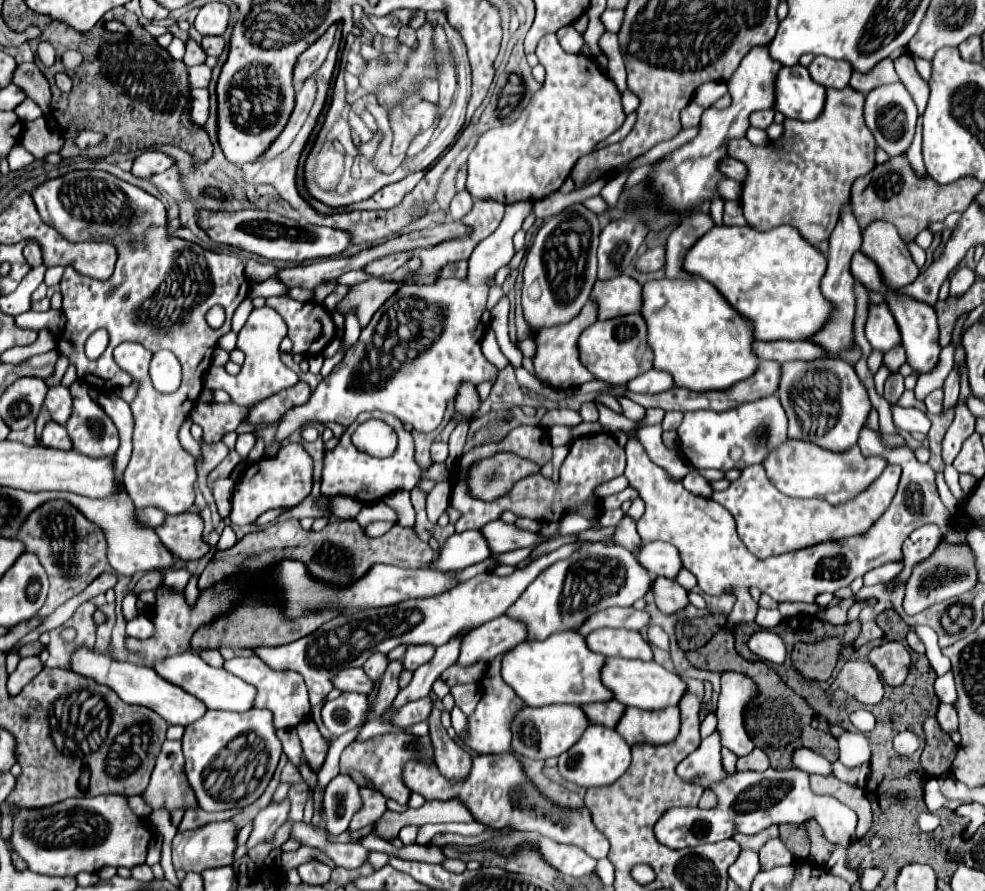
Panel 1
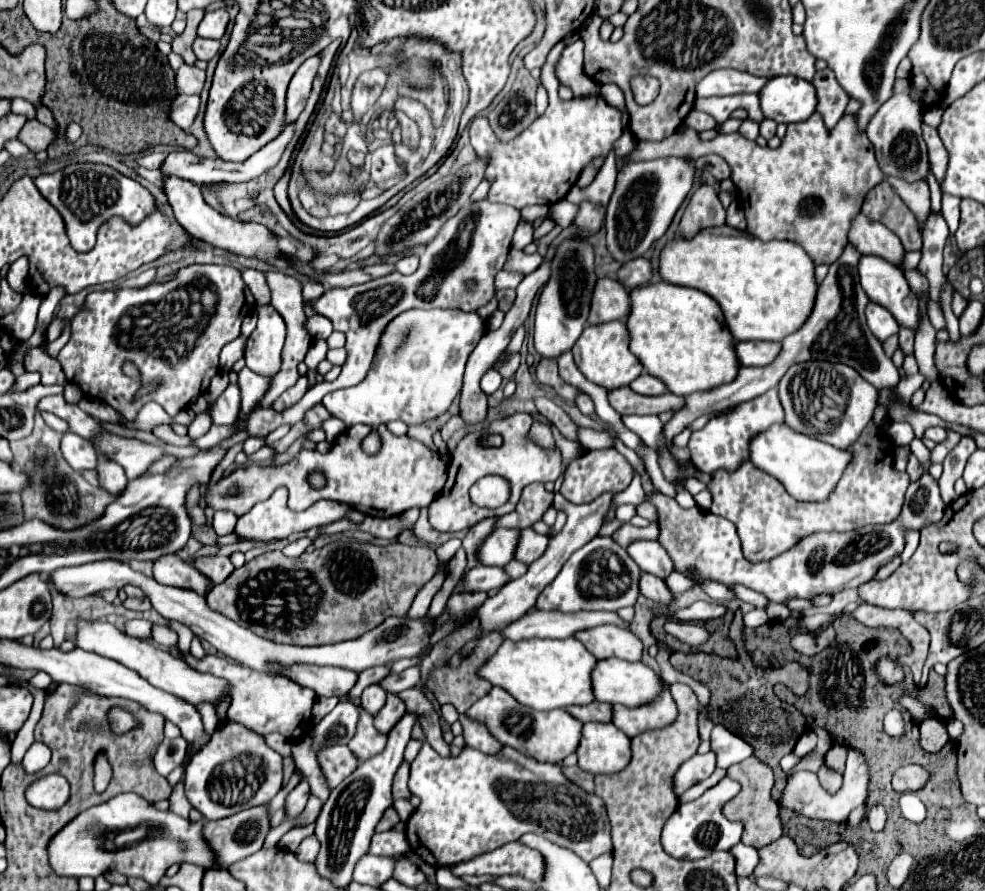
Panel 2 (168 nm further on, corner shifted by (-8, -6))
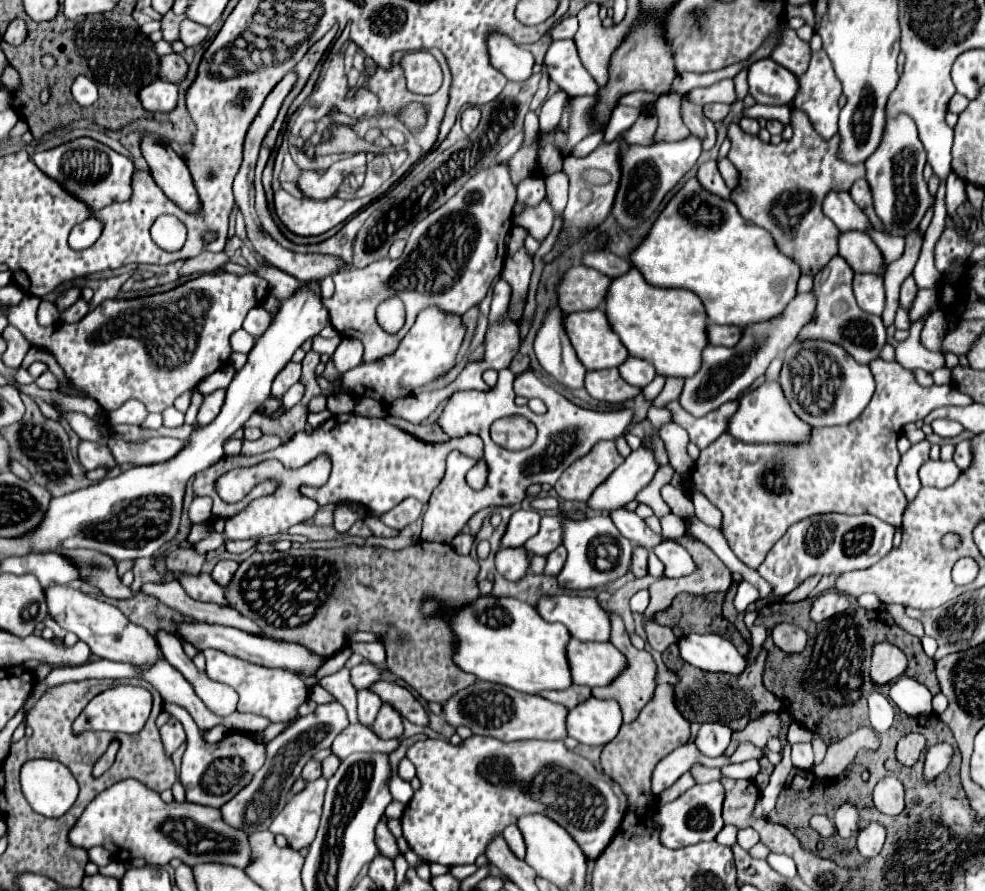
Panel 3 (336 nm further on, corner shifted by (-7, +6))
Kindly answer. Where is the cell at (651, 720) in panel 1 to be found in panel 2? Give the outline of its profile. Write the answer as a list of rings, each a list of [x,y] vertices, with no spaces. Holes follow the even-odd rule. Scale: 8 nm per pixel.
[[[666,688],[656,702],[646,704],[642,708],[626,708],[626,706],[616,704],[612,724],[620,728],[628,738],[634,738],[640,732],[666,728],[676,718],[678,718],[678,708],[670,696],[670,690]]]

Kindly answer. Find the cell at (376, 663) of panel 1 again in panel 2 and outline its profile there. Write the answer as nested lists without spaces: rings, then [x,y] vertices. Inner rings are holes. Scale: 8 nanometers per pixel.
[[[370,684],[362,696],[360,696],[360,702],[362,702],[362,708],[368,712],[368,714],[378,714],[378,710],[384,706],[386,702],[386,692],[384,688],[380,688],[378,684]]]

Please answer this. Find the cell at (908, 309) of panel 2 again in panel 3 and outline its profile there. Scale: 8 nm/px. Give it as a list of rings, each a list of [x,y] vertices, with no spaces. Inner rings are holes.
[[[841,232],[839,256],[847,260],[853,272],[873,272],[883,276],[883,256],[865,232]]]

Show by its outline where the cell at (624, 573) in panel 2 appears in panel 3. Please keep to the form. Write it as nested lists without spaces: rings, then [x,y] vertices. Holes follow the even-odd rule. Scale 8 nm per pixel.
[[[595,516],[581,522],[565,522],[563,544],[569,552],[565,568],[557,576],[559,584],[571,590],[587,590],[601,588],[617,578],[621,578],[631,568],[631,552],[633,544],[621,536],[609,516]]]

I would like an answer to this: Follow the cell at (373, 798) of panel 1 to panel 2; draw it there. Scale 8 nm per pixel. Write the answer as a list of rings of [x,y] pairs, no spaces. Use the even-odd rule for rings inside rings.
[[[388,808],[388,812],[384,812],[384,816],[382,816],[380,824],[376,826],[376,832],[390,830],[394,824],[396,824],[396,810],[394,810],[394,808]]]

